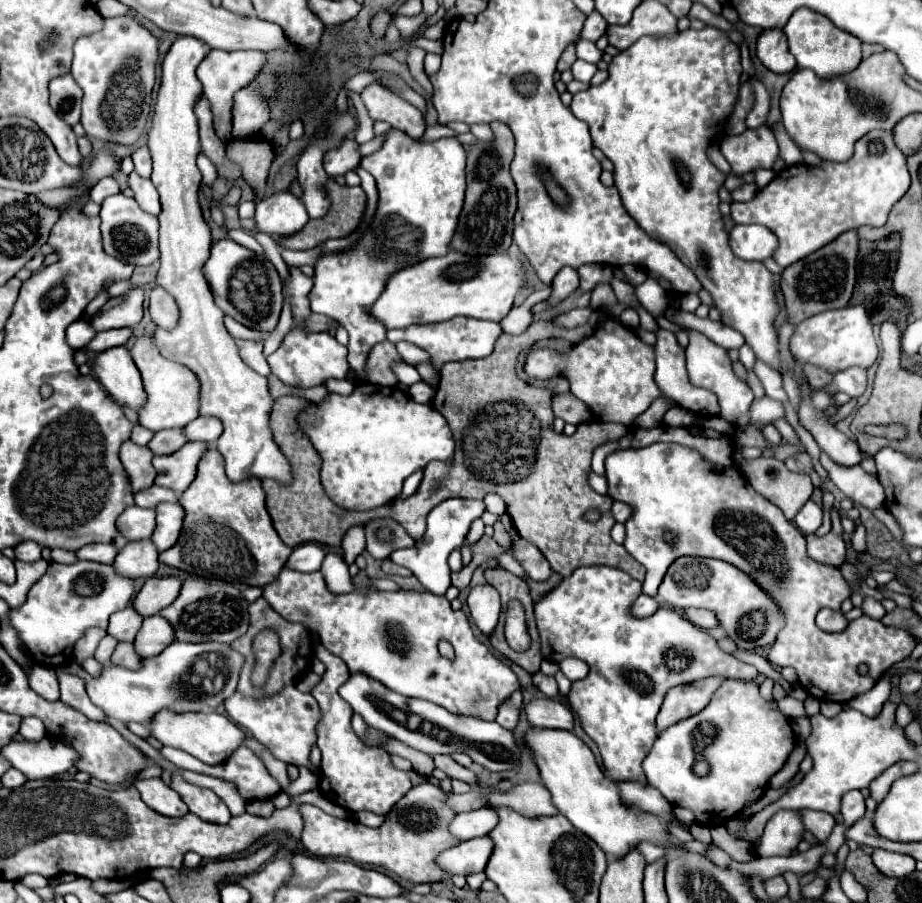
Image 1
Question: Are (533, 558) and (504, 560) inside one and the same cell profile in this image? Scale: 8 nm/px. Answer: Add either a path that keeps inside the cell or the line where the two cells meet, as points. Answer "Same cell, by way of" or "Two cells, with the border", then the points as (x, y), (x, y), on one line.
Two cells, with the border (510, 552), (510, 554), (521, 564), (521, 567), (525, 570), (527, 578)

